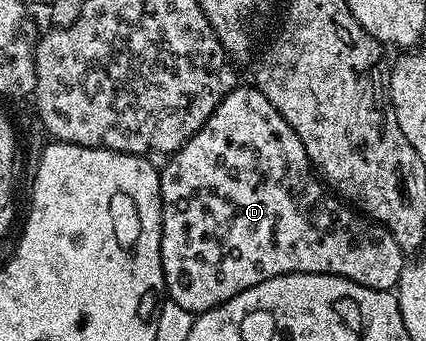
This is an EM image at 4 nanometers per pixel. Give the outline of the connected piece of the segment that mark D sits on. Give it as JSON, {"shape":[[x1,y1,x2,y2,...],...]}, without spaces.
{"shape":[[256,87,230,89,219,103,219,107,215,107,215,111,209,116,205,126,166,161,169,162,165,166,162,164,159,169,161,175,161,262,165,276,164,292,168,300,179,303,179,307,200,315,225,301,230,301,235,295,267,279,288,273,330,273,333,277,345,277,348,281,354,281,363,287,386,291,396,290,397,281,407,264,406,254,401,252,399,243,395,243,389,231,376,221,366,219,360,212,350,208,344,200,336,196,335,198,328,197,325,194,326,186,319,180,303,143,299,143,299,135,295,135,287,119,283,119,283,115,279,115,279,111,271,107,271,103]]}

